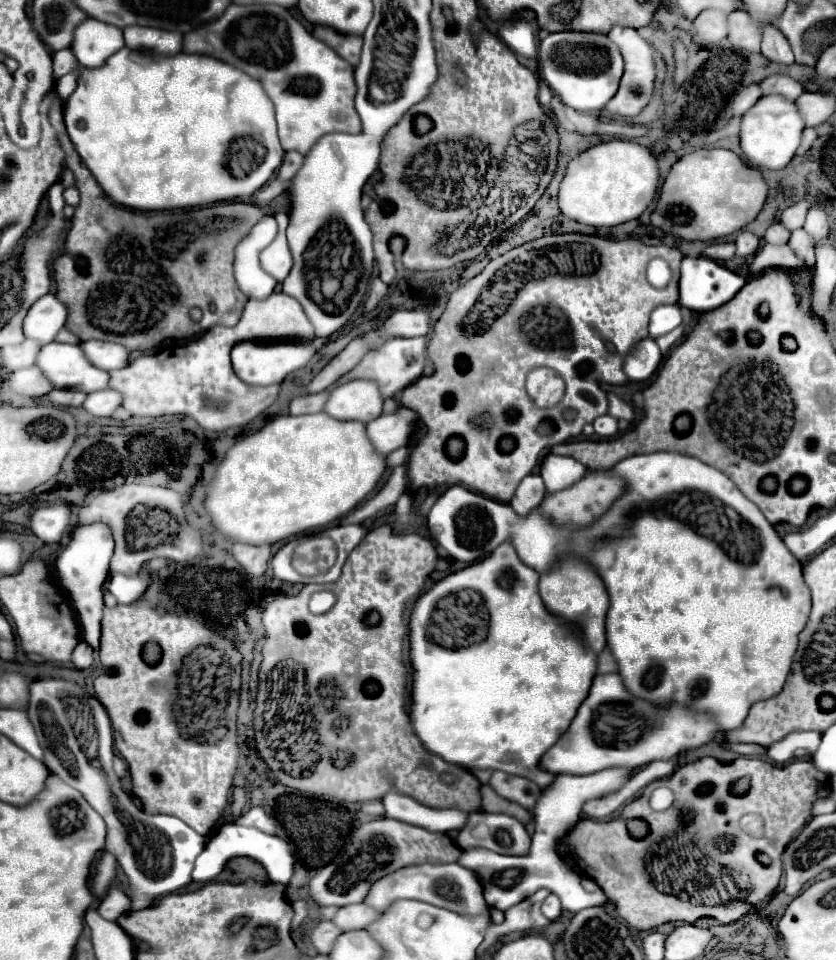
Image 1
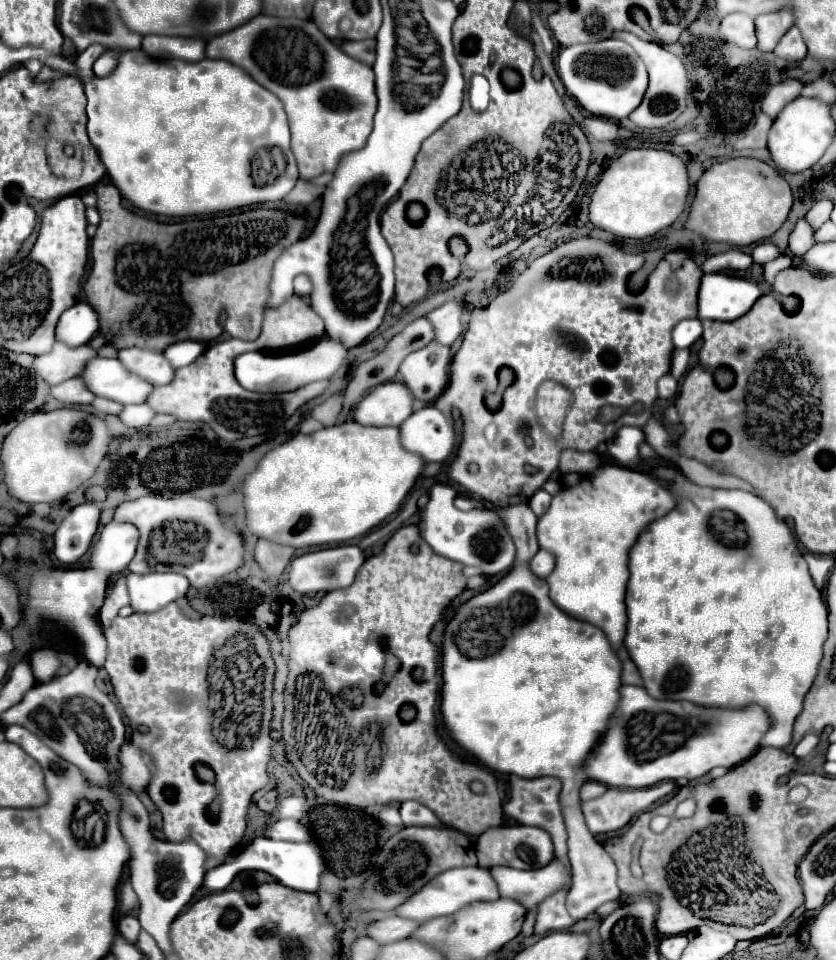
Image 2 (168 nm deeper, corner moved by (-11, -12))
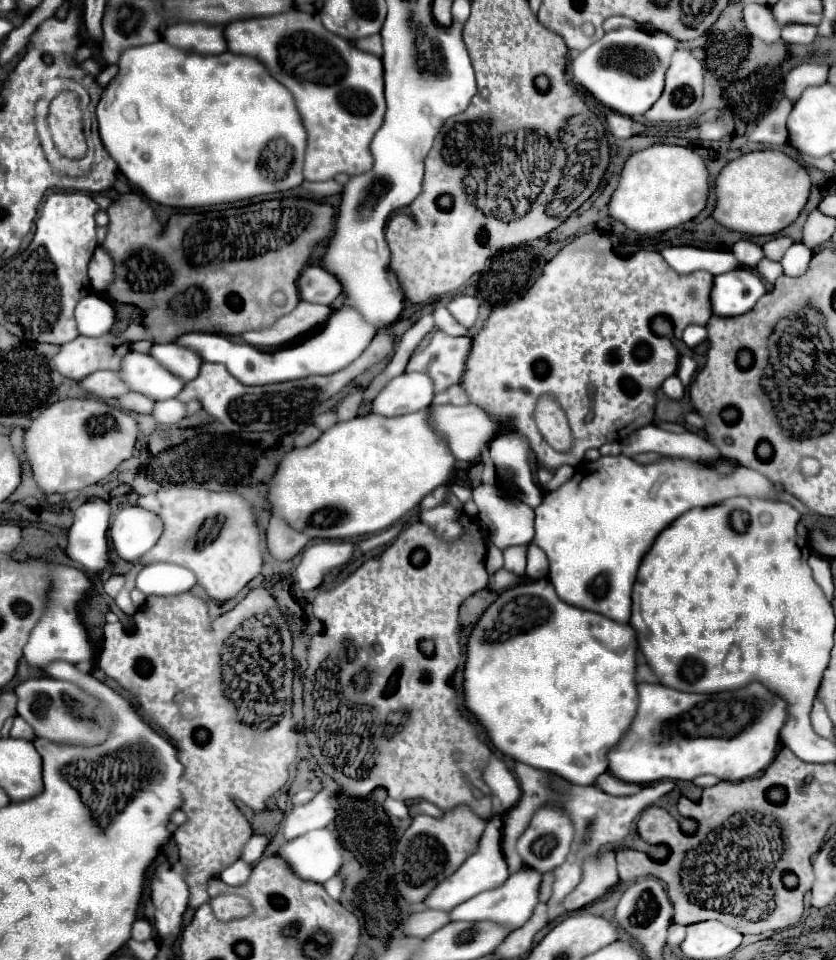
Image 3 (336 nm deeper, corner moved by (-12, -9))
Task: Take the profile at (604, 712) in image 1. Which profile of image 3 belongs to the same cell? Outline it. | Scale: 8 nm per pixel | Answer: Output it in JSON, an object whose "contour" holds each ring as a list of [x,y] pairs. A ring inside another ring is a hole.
{"contour":[[[639,683],[639,707],[637,715],[631,721],[629,729],[607,755],[609,773],[621,781],[647,785],[661,779],[683,779],[693,781],[699,775],[711,773],[723,781],[741,781],[745,777],[759,775],[775,757],[779,749],[779,731],[785,723],[785,701],[769,693],[763,685],[751,683],[745,689],[733,693],[715,693],[715,695],[697,695],[681,693],[675,689],[665,689],[663,685]]]}

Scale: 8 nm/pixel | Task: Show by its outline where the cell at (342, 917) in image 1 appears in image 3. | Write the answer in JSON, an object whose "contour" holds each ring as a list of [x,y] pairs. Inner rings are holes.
{"contour":[[[427,909],[427,911],[411,913],[409,917],[405,917],[405,919],[399,923],[397,931],[403,933],[405,937],[419,937],[419,939],[423,939],[423,937],[427,937],[429,933],[445,927],[447,923],[449,923],[449,913]]]}

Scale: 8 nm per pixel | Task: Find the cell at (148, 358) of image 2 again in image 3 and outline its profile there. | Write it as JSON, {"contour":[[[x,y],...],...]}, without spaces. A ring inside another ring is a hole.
{"contour":[[[167,343],[167,345],[153,345],[149,349],[149,355],[169,373],[191,381],[193,377],[197,377],[199,373],[199,365],[201,359],[197,359],[197,355],[185,347],[179,347],[175,343]]]}

